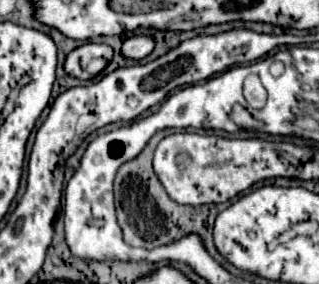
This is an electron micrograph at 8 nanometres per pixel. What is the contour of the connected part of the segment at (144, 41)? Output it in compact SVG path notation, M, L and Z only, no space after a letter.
M133 36L133 38L127 38L123 42L121 54L125 58L129 58L129 60L141 60L141 58L151 54L153 46L155 46L153 38L149 38L149 36Z

